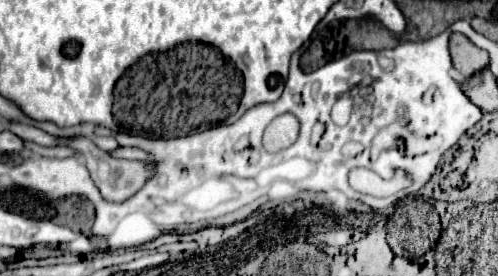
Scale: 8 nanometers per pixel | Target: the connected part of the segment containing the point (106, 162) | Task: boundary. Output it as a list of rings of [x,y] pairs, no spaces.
[[[91,144],[87,158],[91,174],[105,176],[93,178],[93,182],[107,202],[125,202],[127,198],[137,194],[155,174],[155,164],[137,160],[117,160],[107,152],[99,150],[95,144]]]

